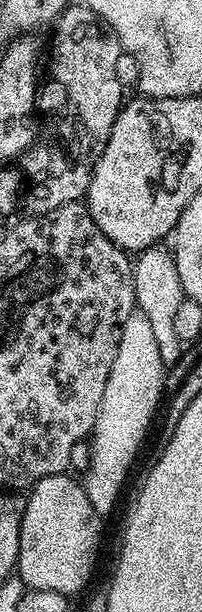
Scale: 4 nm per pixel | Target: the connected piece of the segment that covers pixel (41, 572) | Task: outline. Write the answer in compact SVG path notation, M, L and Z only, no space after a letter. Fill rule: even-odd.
M69 472L48 475L40 479L29 490L26 505L21 510L22 526L18 539L17 576L21 577L27 590L56 592L63 595L81 594L82 588L95 576L94 547L98 540L98 522L95 520L97 511L92 507L85 488L70 478Z

